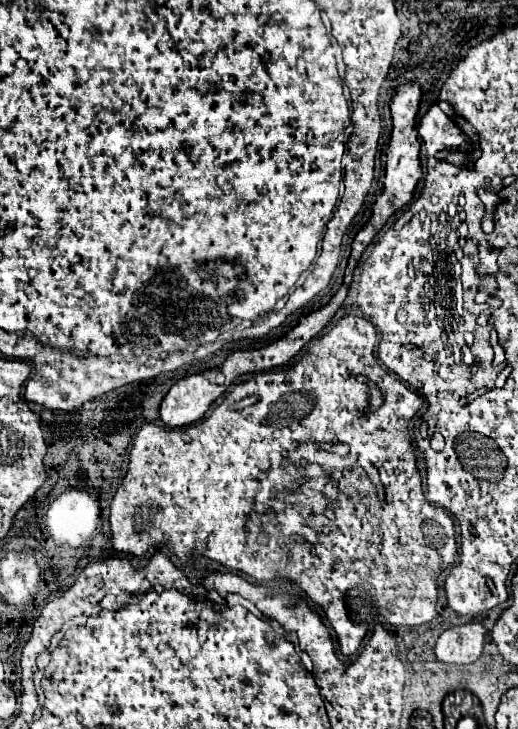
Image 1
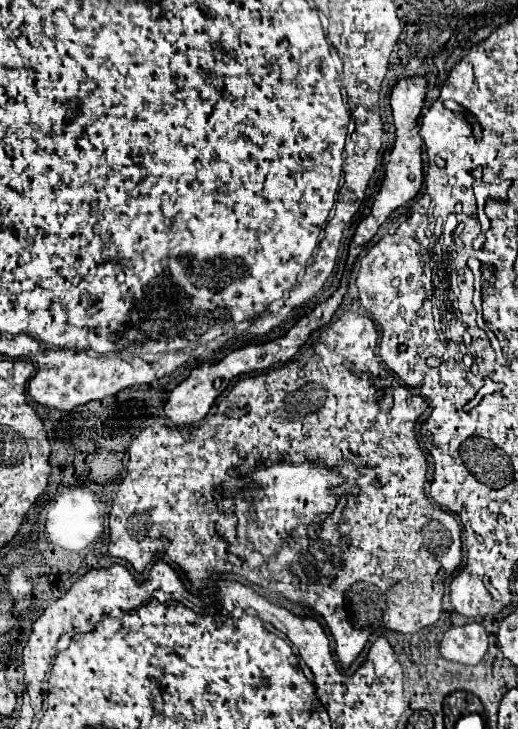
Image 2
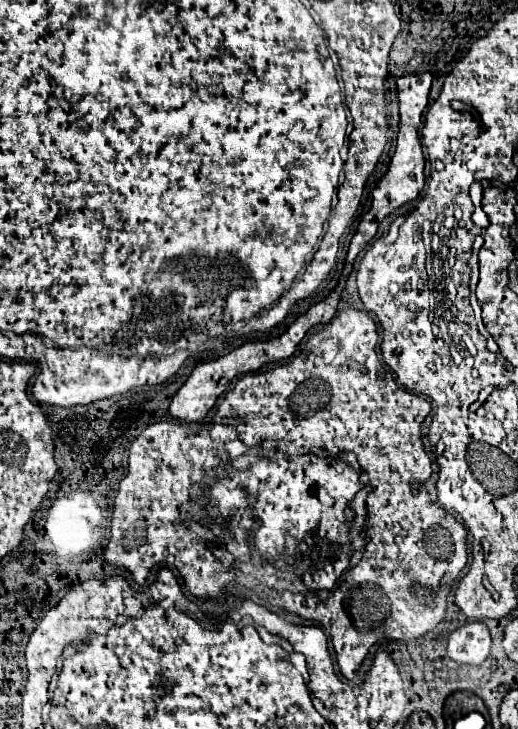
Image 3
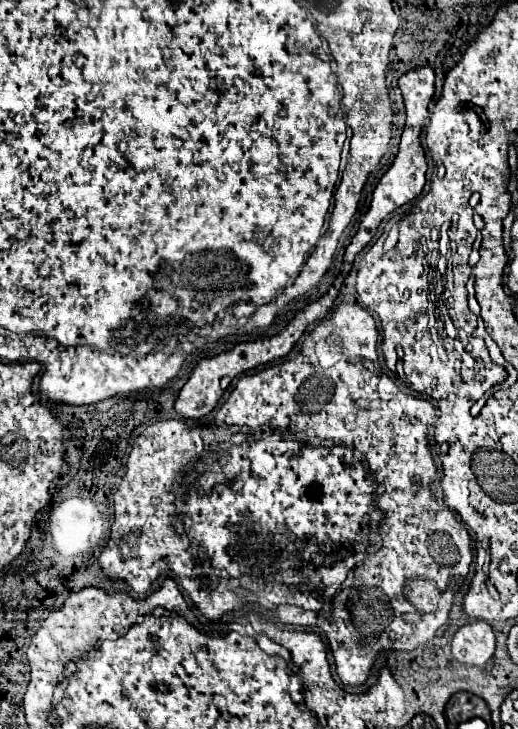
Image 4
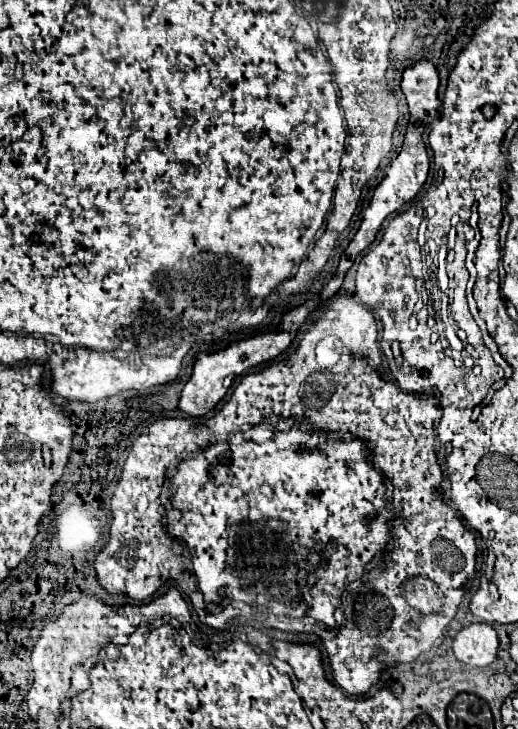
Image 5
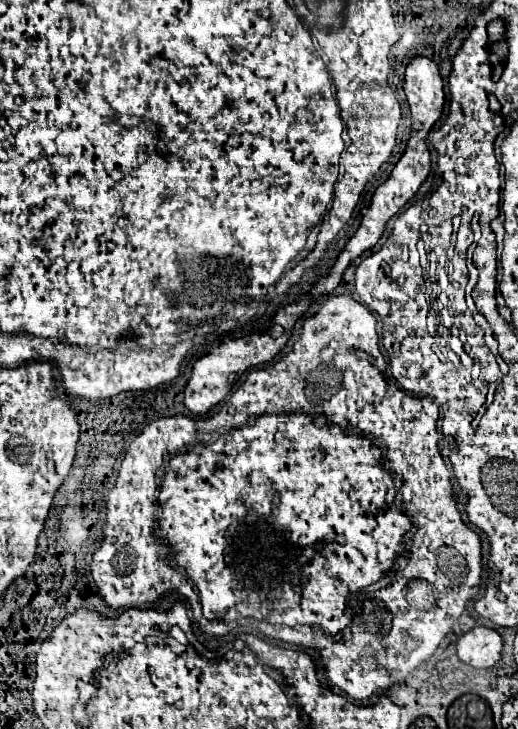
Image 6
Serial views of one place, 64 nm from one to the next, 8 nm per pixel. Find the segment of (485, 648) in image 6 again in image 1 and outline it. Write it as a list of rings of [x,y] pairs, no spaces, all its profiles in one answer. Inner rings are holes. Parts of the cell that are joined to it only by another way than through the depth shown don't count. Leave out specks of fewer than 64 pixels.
[[[480,622],[452,626],[436,640],[436,658],[444,664],[472,664],[482,654],[484,634],[486,630]]]

